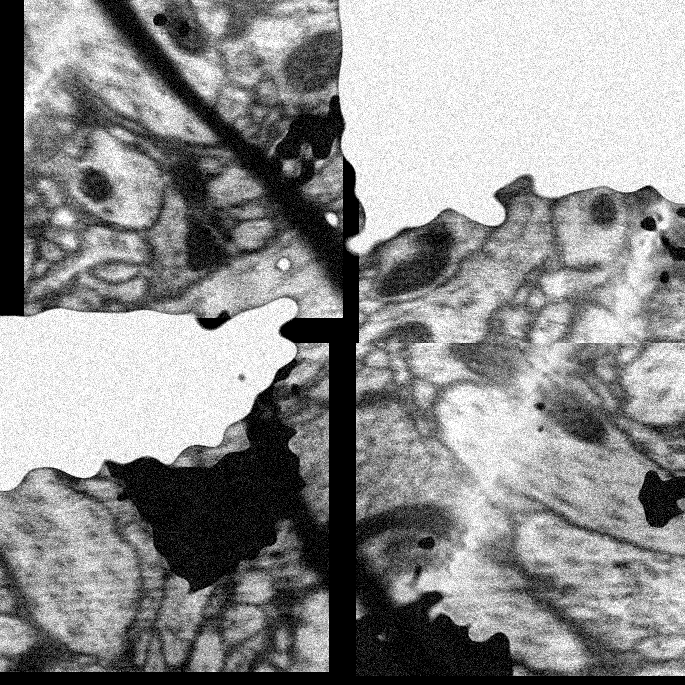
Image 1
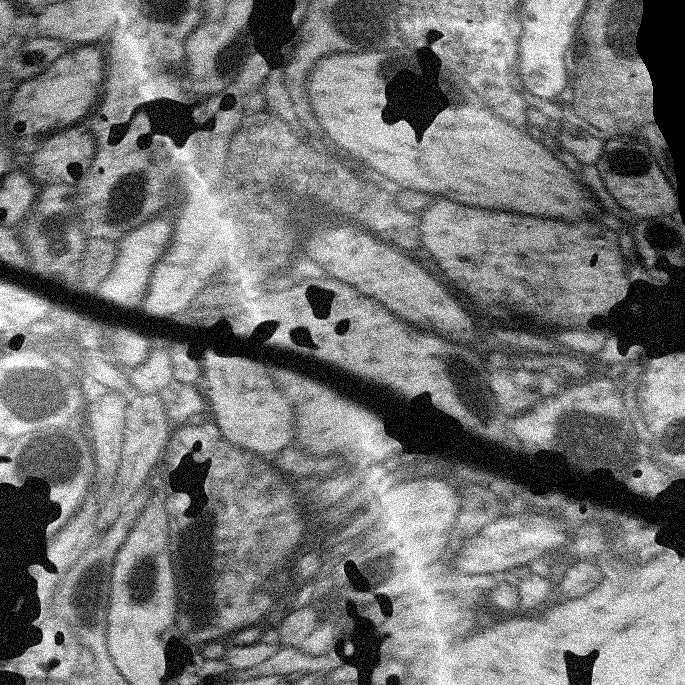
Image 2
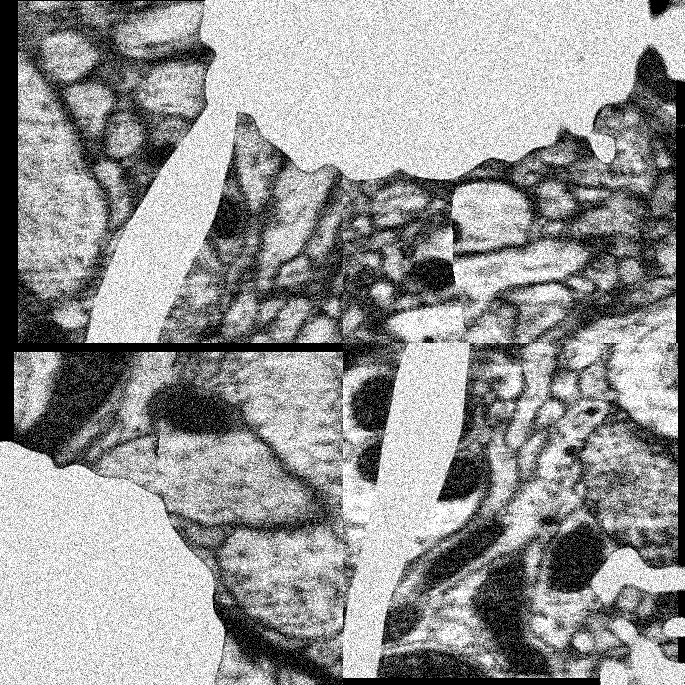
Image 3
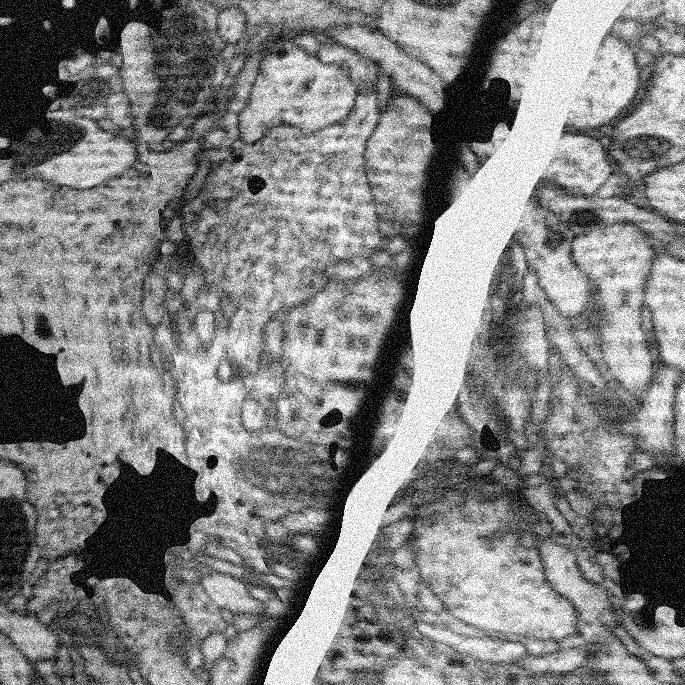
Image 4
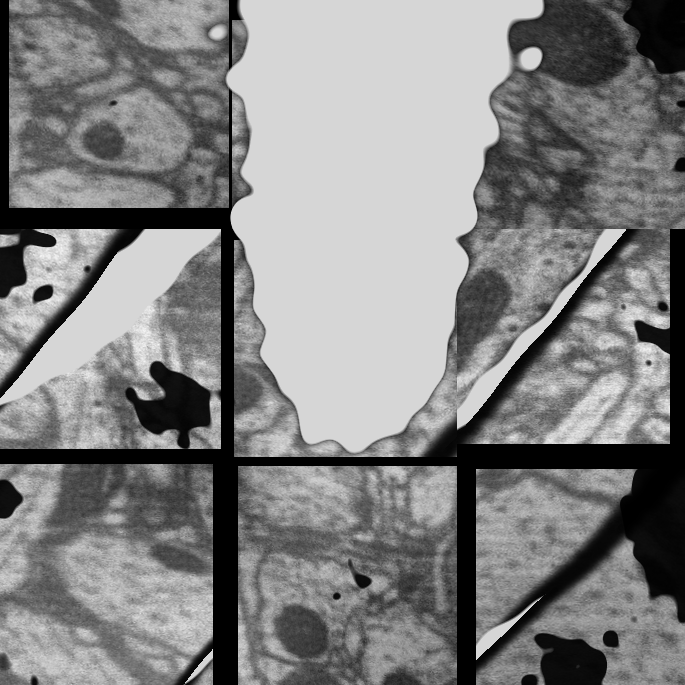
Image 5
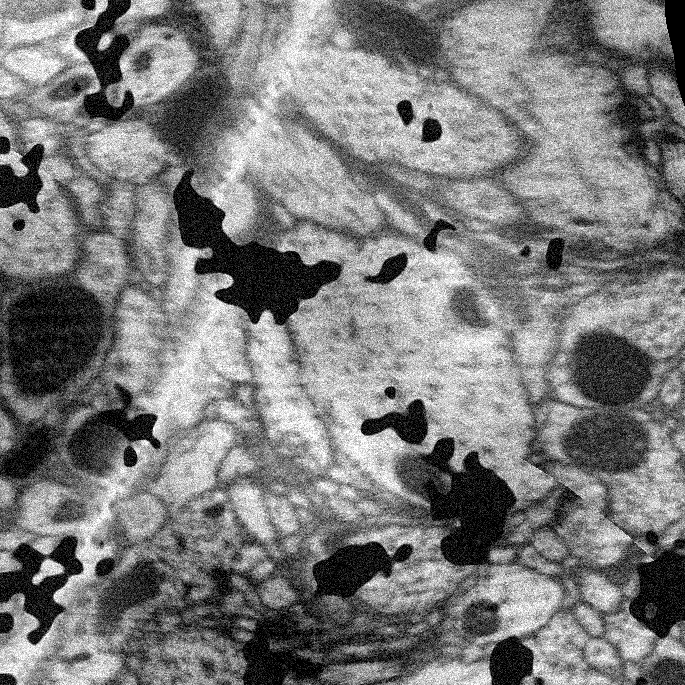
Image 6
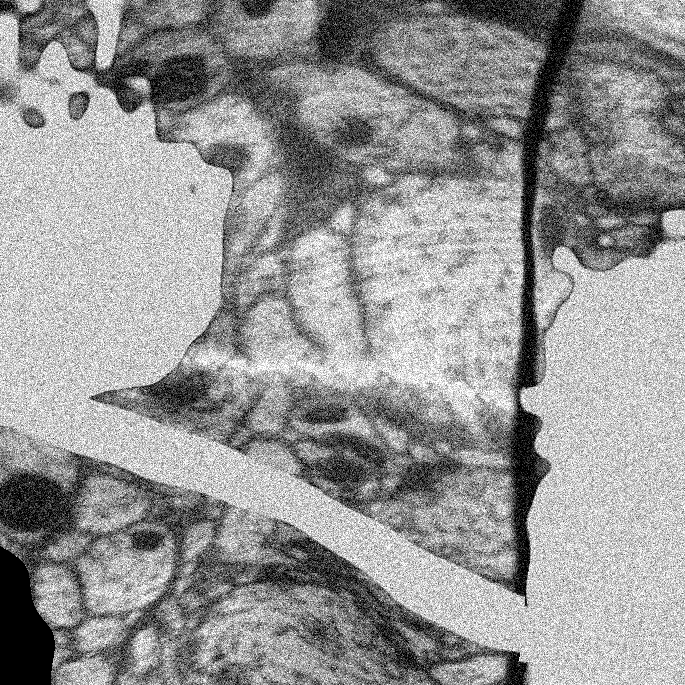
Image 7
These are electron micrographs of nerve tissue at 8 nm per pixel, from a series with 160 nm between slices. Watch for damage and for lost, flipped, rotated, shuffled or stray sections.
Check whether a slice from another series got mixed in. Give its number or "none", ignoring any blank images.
4

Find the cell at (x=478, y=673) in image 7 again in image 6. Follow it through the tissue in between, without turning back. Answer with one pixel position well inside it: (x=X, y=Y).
(x=354, y=674)

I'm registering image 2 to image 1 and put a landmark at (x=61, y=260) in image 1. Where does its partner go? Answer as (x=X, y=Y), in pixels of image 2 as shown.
(x=331, y=668)

